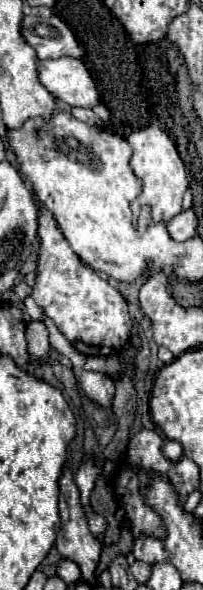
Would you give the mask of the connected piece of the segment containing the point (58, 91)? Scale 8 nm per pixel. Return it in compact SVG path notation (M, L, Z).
M57 58L37 62L39 82L57 98L69 106L93 108L99 102L99 94L85 64L77 58Z

